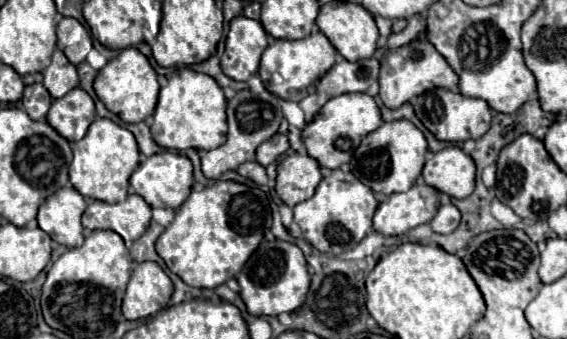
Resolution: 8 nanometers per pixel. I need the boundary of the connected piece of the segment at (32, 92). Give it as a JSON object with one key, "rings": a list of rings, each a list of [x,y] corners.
{"rings":[[[31,84],[23,92],[23,108],[33,120],[43,120],[49,112],[49,106],[53,102],[51,94],[43,84]]]}

